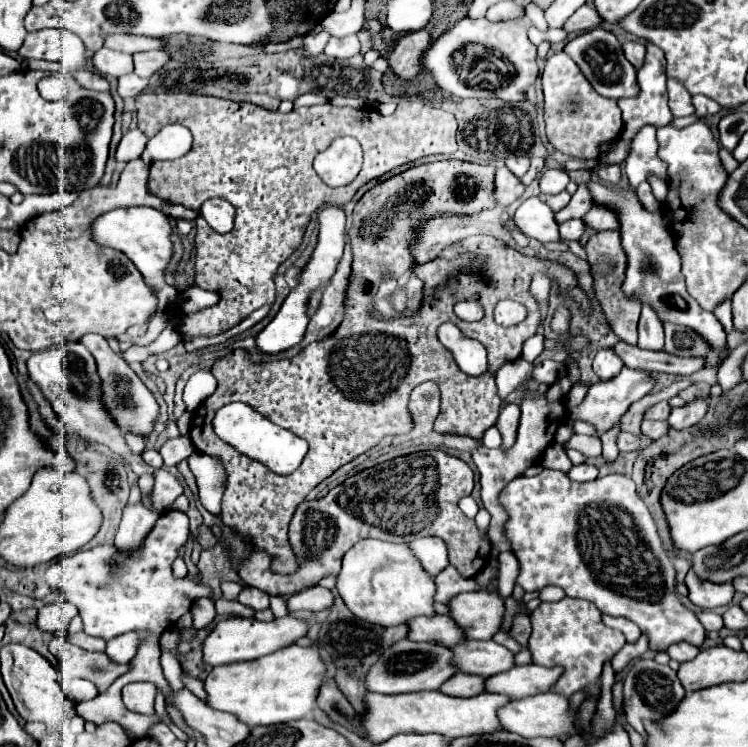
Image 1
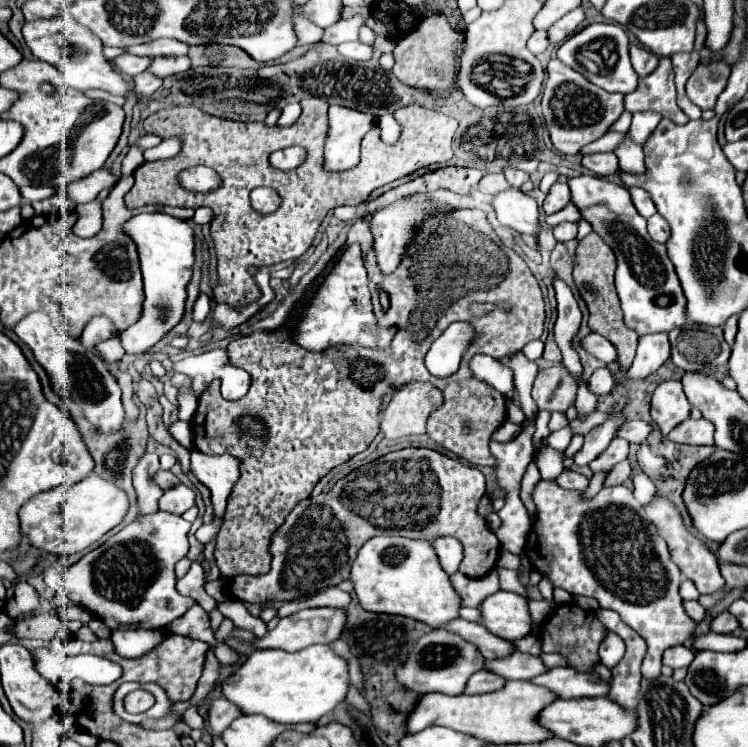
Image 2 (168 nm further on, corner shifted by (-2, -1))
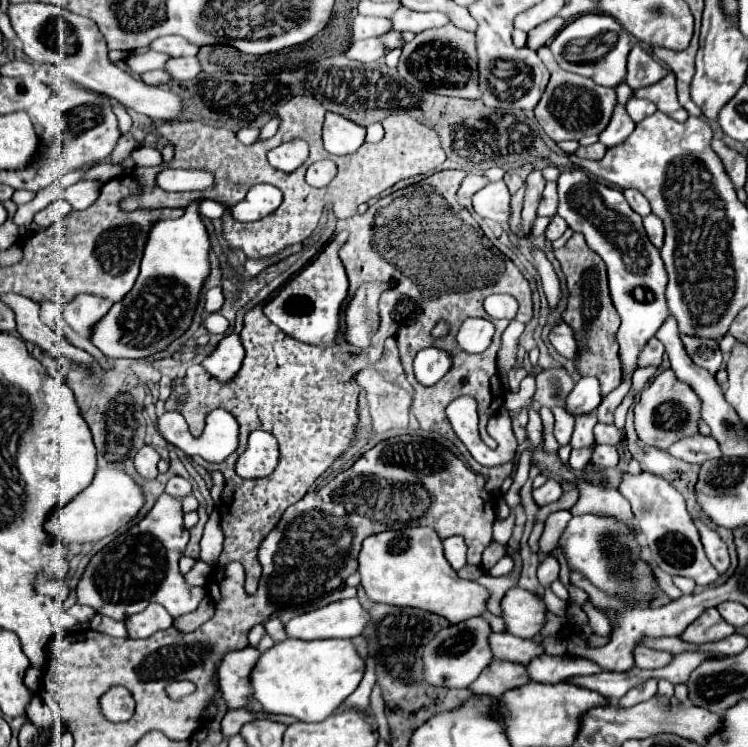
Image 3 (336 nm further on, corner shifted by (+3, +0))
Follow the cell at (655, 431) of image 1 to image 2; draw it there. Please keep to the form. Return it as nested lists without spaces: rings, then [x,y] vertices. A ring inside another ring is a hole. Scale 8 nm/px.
[[[625,421],[625,425],[619,429],[619,437],[625,437],[629,443],[641,443],[649,433],[653,431],[653,425],[647,421]]]

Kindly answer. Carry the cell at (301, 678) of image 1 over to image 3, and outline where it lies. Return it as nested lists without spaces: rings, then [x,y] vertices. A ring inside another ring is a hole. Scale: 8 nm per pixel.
[[[288,638],[282,644],[272,646],[268,652],[264,652],[258,660],[258,664],[252,670],[252,688],[254,688],[254,700],[262,704],[266,712],[272,714],[286,714],[300,722],[320,722],[326,720],[338,706],[358,688],[360,680],[364,676],[364,660],[360,658],[356,646],[350,640],[296,640]]]

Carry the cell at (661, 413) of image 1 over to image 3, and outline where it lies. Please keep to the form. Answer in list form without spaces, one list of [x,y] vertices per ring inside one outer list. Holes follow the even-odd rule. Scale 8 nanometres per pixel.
[[[664,370],[654,378],[648,388],[642,390],[640,400],[634,406],[634,422],[642,442],[660,450],[668,450],[672,442],[682,440],[684,436],[694,436],[698,432],[700,398],[696,396],[696,392],[692,392],[688,384],[678,380],[672,370]]]

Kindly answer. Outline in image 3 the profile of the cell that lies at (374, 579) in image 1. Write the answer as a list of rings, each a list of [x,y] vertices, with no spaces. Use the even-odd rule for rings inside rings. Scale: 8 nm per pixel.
[[[416,526],[368,536],[362,544],[358,562],[362,586],[374,602],[430,610],[448,618],[452,624],[486,612],[490,592],[478,582],[462,580],[456,574],[444,556],[442,538],[432,528]]]

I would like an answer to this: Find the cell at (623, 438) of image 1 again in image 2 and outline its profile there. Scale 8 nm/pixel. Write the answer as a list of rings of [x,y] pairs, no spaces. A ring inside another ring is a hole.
[[[615,437],[615,439],[611,441],[611,445],[605,449],[605,453],[603,453],[601,457],[597,457],[589,467],[591,467],[593,471],[609,471],[609,469],[613,469],[619,461],[627,459],[627,455],[629,455],[629,443],[627,443],[625,439],[621,439],[621,437]]]

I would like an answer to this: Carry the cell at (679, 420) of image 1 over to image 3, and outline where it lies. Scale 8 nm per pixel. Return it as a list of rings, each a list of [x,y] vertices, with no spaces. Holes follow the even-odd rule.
[[[702,434],[678,440],[676,444],[670,446],[668,452],[674,458],[680,458],[688,464],[698,464],[698,466],[704,464],[706,460],[714,460],[714,458],[722,456],[720,446],[716,444],[716,440],[712,436],[702,436]]]

